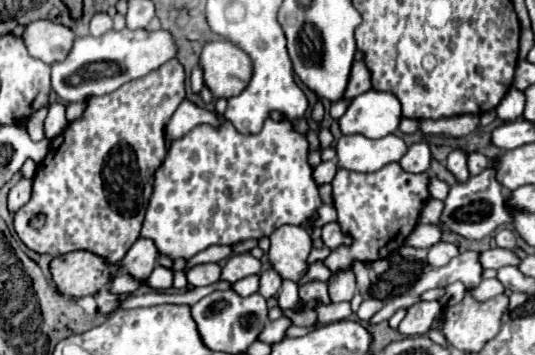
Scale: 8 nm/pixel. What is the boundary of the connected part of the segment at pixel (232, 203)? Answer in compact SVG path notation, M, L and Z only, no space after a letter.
M224 119L224 123L220 127L212 127L212 125L198 125L194 127L188 135L184 135L182 139L174 139L170 141L170 149L162 161L162 165L158 167L158 173L154 175L154 191L150 195L148 201L148 209L146 209L146 219L142 223L142 237L152 239L158 255L166 255L170 259L190 259L192 255L204 251L210 245L234 245L238 241L246 241L246 239L262 239L262 237L270 237L270 233L274 233L274 229L290 223L290 225L302 225L302 221L306 221L318 207L320 207L320 197L318 197L318 187L314 185L314 177L312 177L312 167L308 163L308 139L306 135L302 135L300 131L294 129L294 125L286 119L274 121L274 119L266 119L264 127L260 133L256 135L242 135L234 129L234 125L230 125L230 121Z

